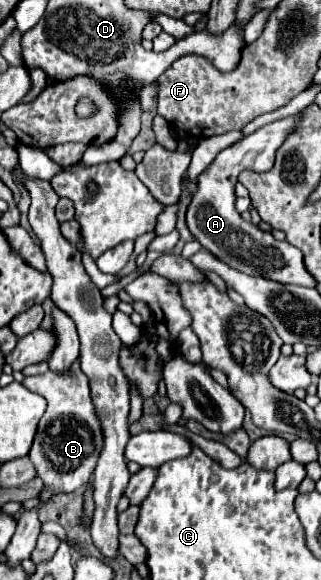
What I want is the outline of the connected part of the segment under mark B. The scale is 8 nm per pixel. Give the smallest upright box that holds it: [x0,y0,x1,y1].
[23,359,103,495]

